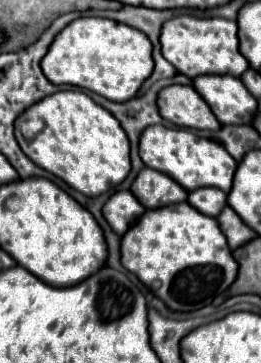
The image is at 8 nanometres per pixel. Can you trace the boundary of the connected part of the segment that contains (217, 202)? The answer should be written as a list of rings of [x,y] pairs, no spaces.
[[[201,188],[201,190],[191,190],[189,192],[189,204],[197,208],[199,212],[217,218],[221,210],[227,206],[227,192],[219,188]]]

